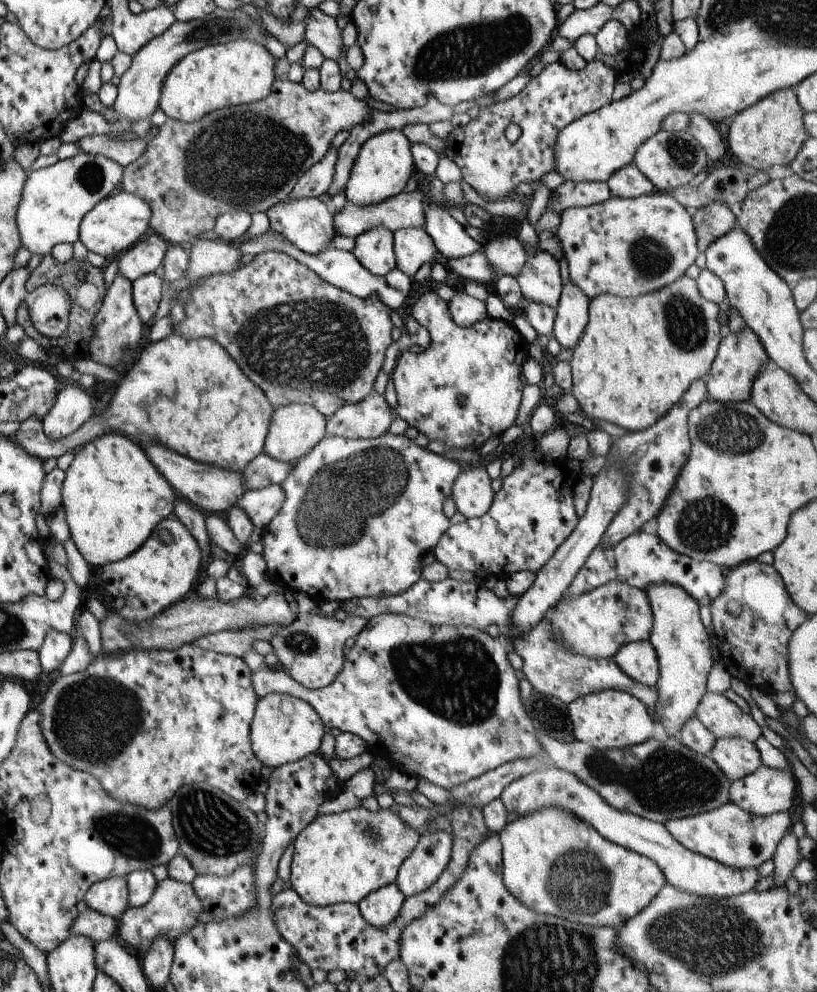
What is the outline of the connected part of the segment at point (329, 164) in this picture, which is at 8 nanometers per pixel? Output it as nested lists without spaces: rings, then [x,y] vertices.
[[[327,147],[326,153],[305,171],[285,199],[318,197],[325,193],[333,180],[336,156],[337,151]]]

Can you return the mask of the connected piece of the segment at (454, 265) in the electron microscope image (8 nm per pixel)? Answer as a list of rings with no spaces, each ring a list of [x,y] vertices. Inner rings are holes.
[[[481,251],[471,255],[465,255],[452,259],[451,257],[443,257],[446,262],[445,270],[447,272],[455,272],[467,280],[477,283],[486,284],[495,278],[491,276],[491,265]]]

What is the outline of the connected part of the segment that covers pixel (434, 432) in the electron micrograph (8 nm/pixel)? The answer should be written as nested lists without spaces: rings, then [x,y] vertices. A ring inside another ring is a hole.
[[[430,291],[425,292],[422,296],[417,298],[417,302],[415,302],[411,308],[410,316],[412,316],[429,333],[429,346],[424,348],[424,350],[418,354],[404,351],[398,356],[395,366],[389,374],[389,378],[392,380],[397,397],[394,414],[405,420],[408,426],[415,428],[418,433],[427,436],[429,440],[435,439],[436,441],[441,441],[446,444],[446,449],[451,450],[453,448],[468,448],[475,451],[483,442],[485,442],[485,440],[487,440],[487,438],[490,436],[499,436],[506,428],[513,425],[515,416],[517,416],[517,409],[520,405],[522,388],[524,387],[524,384],[519,380],[519,375],[522,374],[522,364],[528,358],[528,341],[520,335],[520,332],[515,328],[515,326],[506,320],[497,320],[487,316],[483,318],[483,320],[478,320],[471,326],[459,328],[450,317],[448,303],[441,300],[441,298],[439,298],[435,293]],[[459,396],[465,398],[465,404],[463,404],[463,406],[457,404],[457,398],[459,398]]]

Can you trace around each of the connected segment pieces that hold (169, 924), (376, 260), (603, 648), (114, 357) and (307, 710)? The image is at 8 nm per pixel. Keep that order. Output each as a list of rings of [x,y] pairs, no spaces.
[[[166,877],[157,881],[151,898],[140,907],[127,907],[117,919],[117,934],[129,946],[142,951],[142,956],[154,936],[165,935],[173,942],[181,933],[188,931],[195,923],[198,912],[203,911],[191,885]]]
[[[376,226],[357,235],[351,252],[371,274],[383,276],[395,267],[392,232],[386,228]]]
[[[609,581],[578,597],[562,596],[545,611],[554,639],[568,651],[592,659],[612,658],[617,649],[631,641],[648,640],[652,627],[652,612],[644,590],[621,581]]]
[[[121,273],[113,277],[103,292],[102,303],[98,305],[93,324],[94,333],[88,345],[87,358],[111,368],[115,365],[123,366],[123,348],[125,346],[129,346],[129,350],[135,348],[143,332],[143,323],[133,306],[132,282]]]
[[[266,694],[256,700],[250,722],[250,747],[262,766],[280,767],[318,752],[323,728],[319,715],[305,701],[288,694]]]

